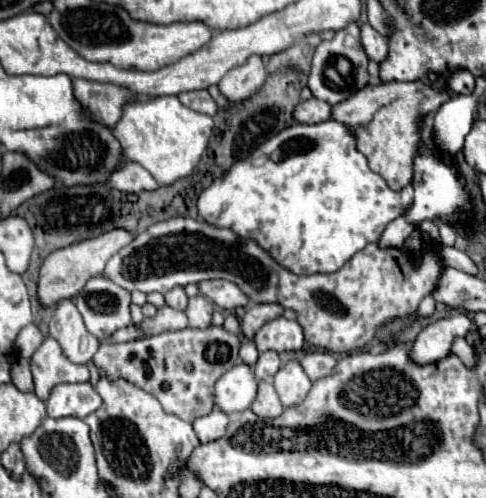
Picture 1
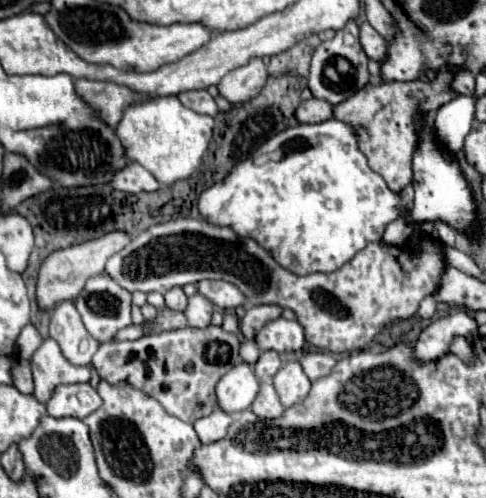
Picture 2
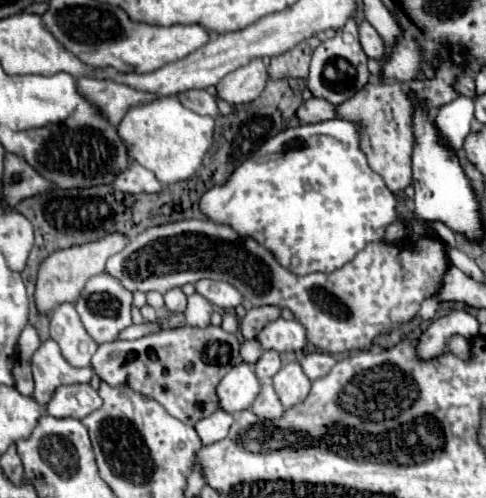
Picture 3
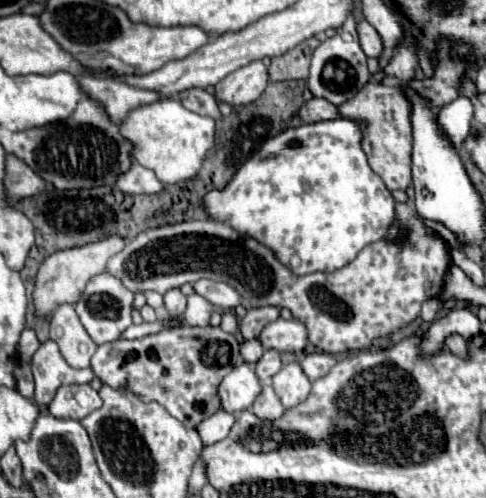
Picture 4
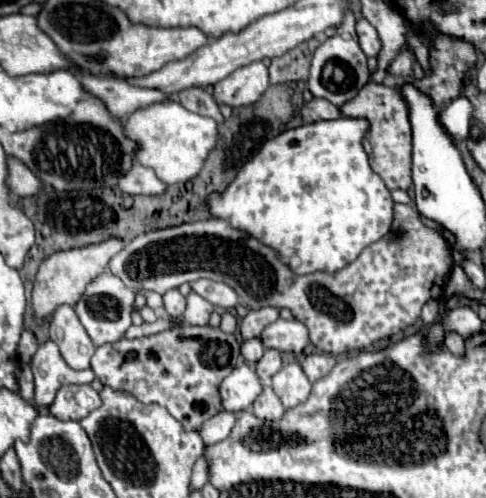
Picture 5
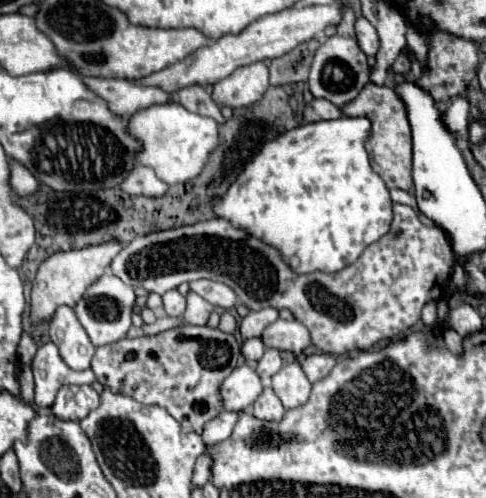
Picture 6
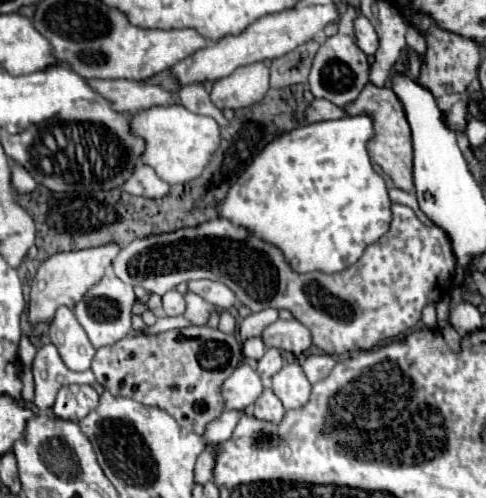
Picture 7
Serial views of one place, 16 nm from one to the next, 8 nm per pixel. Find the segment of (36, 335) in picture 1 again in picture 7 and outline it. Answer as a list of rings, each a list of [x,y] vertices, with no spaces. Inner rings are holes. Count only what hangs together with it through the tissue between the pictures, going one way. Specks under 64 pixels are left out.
[[[24,336],[22,340],[20,340],[20,348],[18,348],[18,356],[20,356],[20,362],[24,364],[24,366],[32,366],[32,362],[34,362],[34,356],[36,356],[36,348],[34,348],[34,344]]]

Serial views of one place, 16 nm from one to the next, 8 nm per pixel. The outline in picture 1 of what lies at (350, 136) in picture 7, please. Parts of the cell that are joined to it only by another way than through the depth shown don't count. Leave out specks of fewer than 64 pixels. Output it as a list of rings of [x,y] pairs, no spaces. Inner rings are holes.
[[[326,120],[326,122],[320,122],[320,124],[296,124],[296,126],[284,128],[282,132],[272,136],[272,140],[266,140],[264,144],[260,144],[260,148],[256,148],[256,152],[252,154],[250,160],[242,160],[240,164],[234,164],[232,172],[228,172],[228,176],[224,176],[224,180],[216,180],[216,184],[208,186],[200,194],[200,198],[198,198],[198,214],[200,214],[200,218],[204,218],[210,224],[216,224],[220,228],[232,228],[240,238],[256,240],[266,252],[272,250],[272,258],[280,266],[288,268],[294,274],[316,274],[316,272],[330,274],[330,272],[342,268],[366,244],[378,242],[382,232],[384,232],[384,228],[388,226],[388,222],[398,218],[404,212],[404,208],[410,206],[410,202],[412,202],[412,188],[404,188],[400,192],[394,192],[394,190],[388,188],[388,184],[384,182],[382,176],[378,176],[376,172],[370,170],[370,166],[366,162],[366,156],[356,146],[356,136],[354,136],[350,126],[346,126],[346,124],[338,122],[338,120]]]

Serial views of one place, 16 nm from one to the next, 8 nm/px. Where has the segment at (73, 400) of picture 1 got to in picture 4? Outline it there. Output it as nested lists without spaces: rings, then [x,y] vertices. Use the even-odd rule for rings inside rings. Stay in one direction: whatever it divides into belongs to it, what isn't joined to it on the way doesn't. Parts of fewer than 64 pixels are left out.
[[[74,384],[74,386],[58,388],[54,400],[48,404],[48,412],[62,420],[66,418],[82,420],[100,406],[102,406],[102,400],[90,384],[80,384],[80,386]]]

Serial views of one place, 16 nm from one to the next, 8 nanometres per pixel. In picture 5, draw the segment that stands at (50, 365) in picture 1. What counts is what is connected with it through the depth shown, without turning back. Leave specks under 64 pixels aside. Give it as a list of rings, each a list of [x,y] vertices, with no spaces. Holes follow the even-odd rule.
[[[50,340],[38,348],[32,358],[32,372],[36,382],[36,406],[48,408],[54,402],[54,396],[64,384],[92,384],[92,370],[72,370],[64,364],[56,344]]]

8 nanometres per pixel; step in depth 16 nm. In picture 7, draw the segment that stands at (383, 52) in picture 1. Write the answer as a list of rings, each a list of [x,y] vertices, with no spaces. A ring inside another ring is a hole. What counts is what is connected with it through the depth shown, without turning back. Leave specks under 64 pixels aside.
[[[358,16],[354,20],[354,34],[356,34],[356,46],[364,54],[374,54],[376,52],[376,32],[364,16]]]

